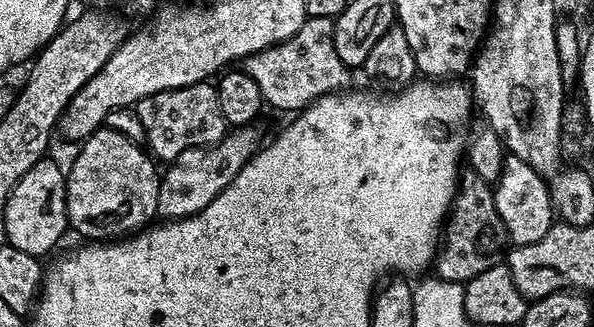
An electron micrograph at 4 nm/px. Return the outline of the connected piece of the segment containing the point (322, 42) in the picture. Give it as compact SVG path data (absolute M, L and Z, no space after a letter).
M306 17L291 39L245 58L243 72L255 79L266 106L300 111L326 93L339 93L348 86L351 69L335 52L333 23L332 17Z

